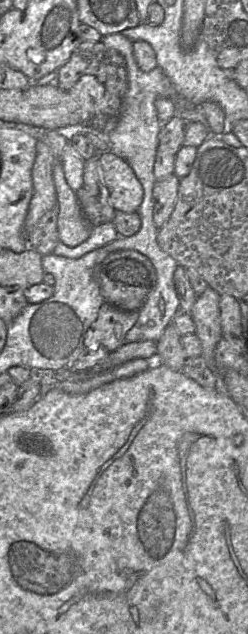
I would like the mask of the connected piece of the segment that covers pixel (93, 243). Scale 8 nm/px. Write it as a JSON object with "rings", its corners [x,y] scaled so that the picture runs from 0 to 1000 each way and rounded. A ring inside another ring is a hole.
{"rings":[[[423,350],[371,358],[363,372],[323,386],[278,390],[238,380],[210,399],[234,404],[310,409],[464,379],[472,374],[480,371],[456,350]]]}

